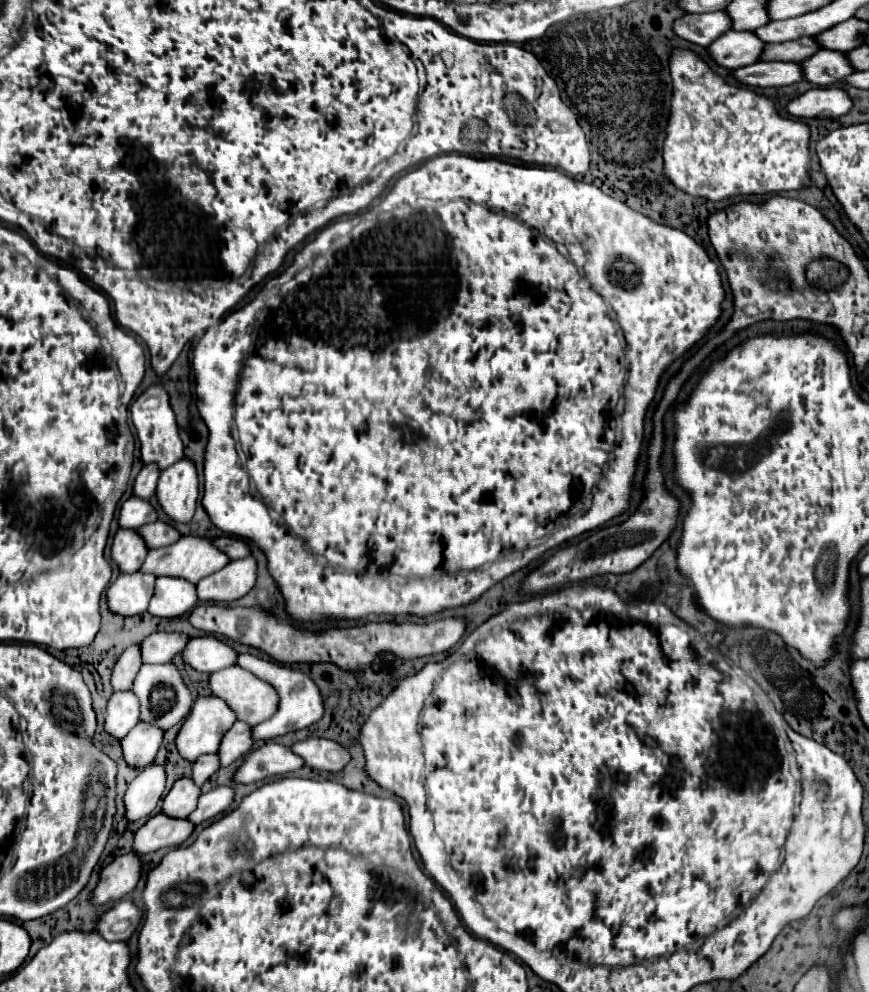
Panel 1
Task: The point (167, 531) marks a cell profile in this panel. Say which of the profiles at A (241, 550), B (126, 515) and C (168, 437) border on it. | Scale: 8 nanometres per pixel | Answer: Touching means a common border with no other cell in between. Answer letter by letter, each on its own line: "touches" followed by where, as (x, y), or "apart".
A: apart
B: touches (148, 523)
C: apart

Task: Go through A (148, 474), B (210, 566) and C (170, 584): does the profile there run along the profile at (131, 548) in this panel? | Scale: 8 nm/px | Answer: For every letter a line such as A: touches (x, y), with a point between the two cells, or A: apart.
A: apart
B: touches (144, 559)
C: apart

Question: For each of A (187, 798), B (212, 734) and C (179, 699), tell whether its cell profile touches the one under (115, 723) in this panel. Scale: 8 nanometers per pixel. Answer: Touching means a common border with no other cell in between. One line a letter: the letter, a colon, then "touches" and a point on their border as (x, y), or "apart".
A: apart
B: apart
C: touches (139, 703)

